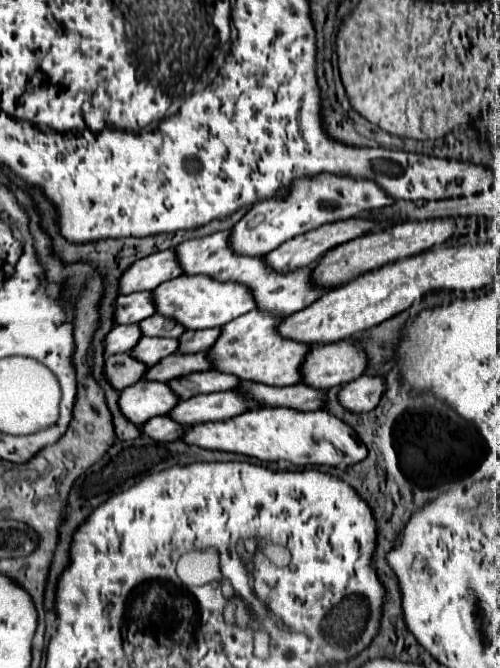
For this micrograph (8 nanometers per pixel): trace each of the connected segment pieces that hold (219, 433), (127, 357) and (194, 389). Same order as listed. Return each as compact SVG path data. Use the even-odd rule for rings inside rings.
M256 408L224 422L190 426L188 434L182 440L210 450L244 454L262 462L288 460L294 466L352 466L364 460L368 454L354 428L326 410L298 412L284 408Z
M130 352L106 358L106 376L116 390L124 390L142 380L144 370L148 370L148 366L134 358Z
M208 370L208 372L198 372L198 374L188 374L184 378L176 378L168 382L168 386L180 398L192 398L196 394L236 390L236 386L240 386L240 378L236 378L234 374L224 374L220 370Z

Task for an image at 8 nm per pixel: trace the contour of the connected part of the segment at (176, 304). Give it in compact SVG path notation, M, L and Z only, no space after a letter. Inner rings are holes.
M182 274L158 286L152 294L156 300L156 310L160 310L160 314L174 318L176 322L180 322L190 330L224 326L234 318L238 318L240 314L252 312L256 308L256 302L252 302L252 294L248 294L244 286L236 286L236 282L216 282L214 278L204 276L192 278L188 274Z

